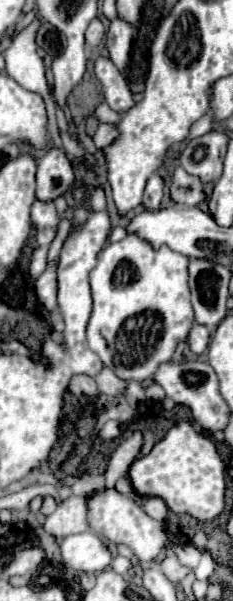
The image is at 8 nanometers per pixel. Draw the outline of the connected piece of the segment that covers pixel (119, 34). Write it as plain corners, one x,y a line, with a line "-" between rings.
113,19
109,25
109,33
107,33
107,51
109,51
109,59
117,65
117,69
121,73
125,73
127,61
129,61
129,51
131,51
131,43
133,43
133,29
129,23
125,23
123,19

